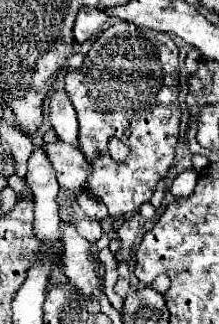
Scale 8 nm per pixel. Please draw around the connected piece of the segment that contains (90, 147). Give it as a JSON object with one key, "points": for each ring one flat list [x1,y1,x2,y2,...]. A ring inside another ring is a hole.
{"points":[[120,21,92,43,92,49,84,57,80,69,74,75,66,75,66,93,78,113,80,123,80,151,94,163,94,171,90,175,90,183,86,191,96,199,104,201,110,217,120,217,132,211,138,211,142,203,150,201,160,179,166,177,172,161,174,147,178,143,180,133,180,83,178,83,178,47,170,35,162,31,154,31,148,27,136,27,134,23],[126,129,130,129,130,137,126,137],[108,137,120,137,126,145,130,145,130,155,124,163,114,163,108,157]]}

